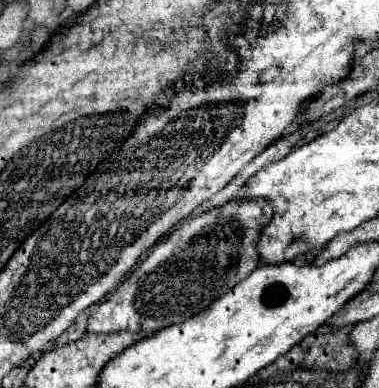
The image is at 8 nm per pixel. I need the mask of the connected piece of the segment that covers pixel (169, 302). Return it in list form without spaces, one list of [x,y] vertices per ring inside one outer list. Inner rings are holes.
[[[235,197],[225,201],[223,205],[215,205],[207,213],[189,217],[185,223],[177,225],[165,239],[161,239],[137,265],[137,269],[117,287],[111,297],[99,303],[89,317],[89,333],[119,333],[119,331],[147,331],[155,333],[175,323],[183,323],[185,319],[207,309],[215,299],[229,293],[239,281],[251,275],[259,265],[257,243],[261,237],[261,229],[269,225],[273,219],[273,207],[265,197]]]

